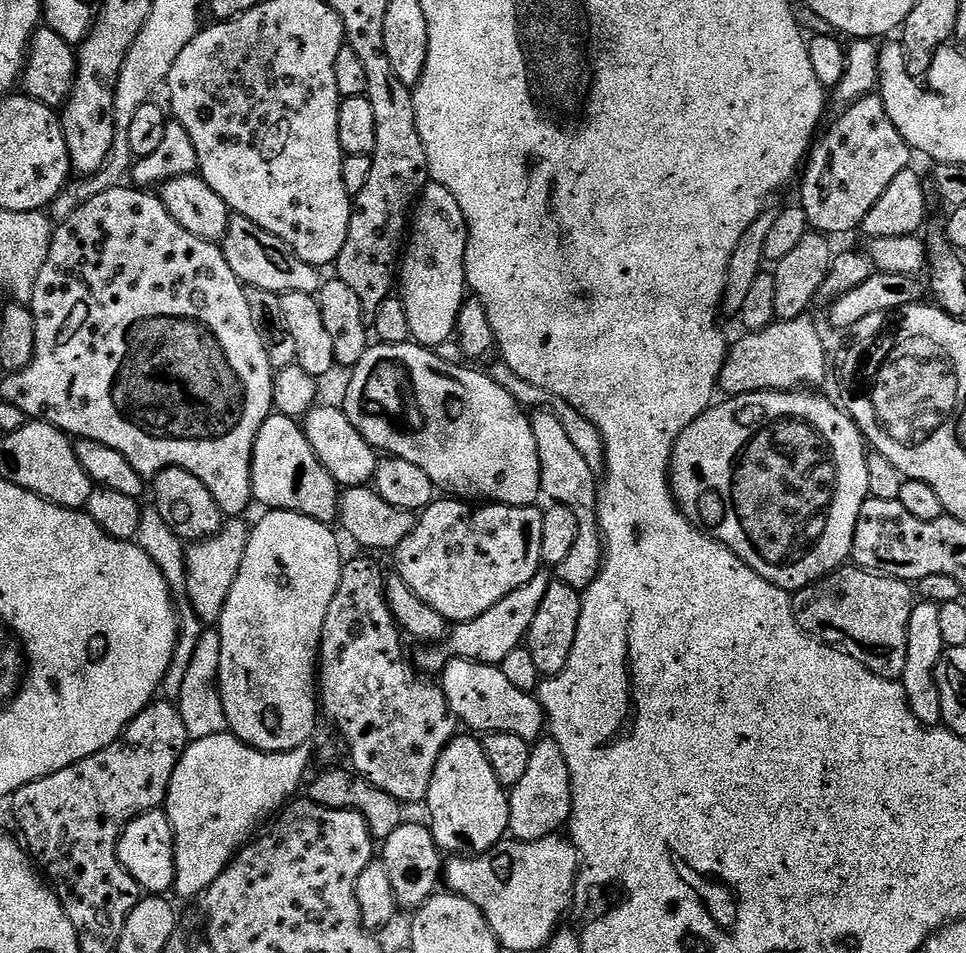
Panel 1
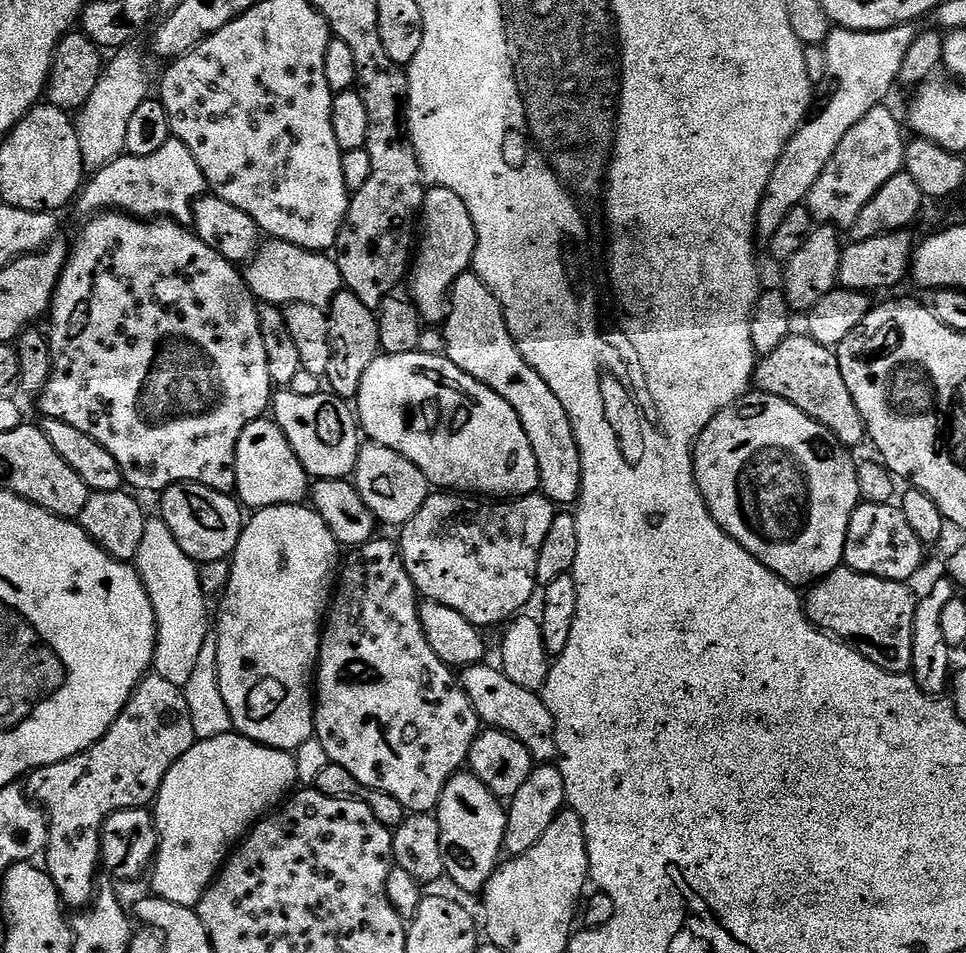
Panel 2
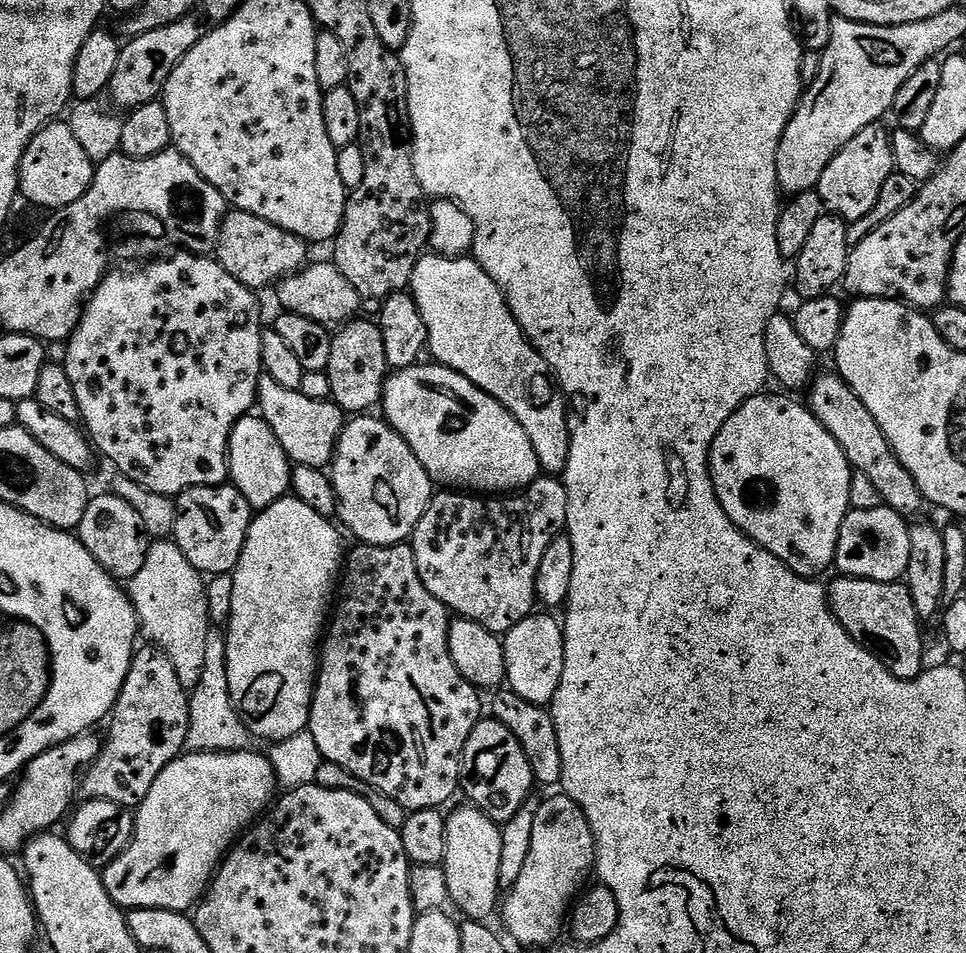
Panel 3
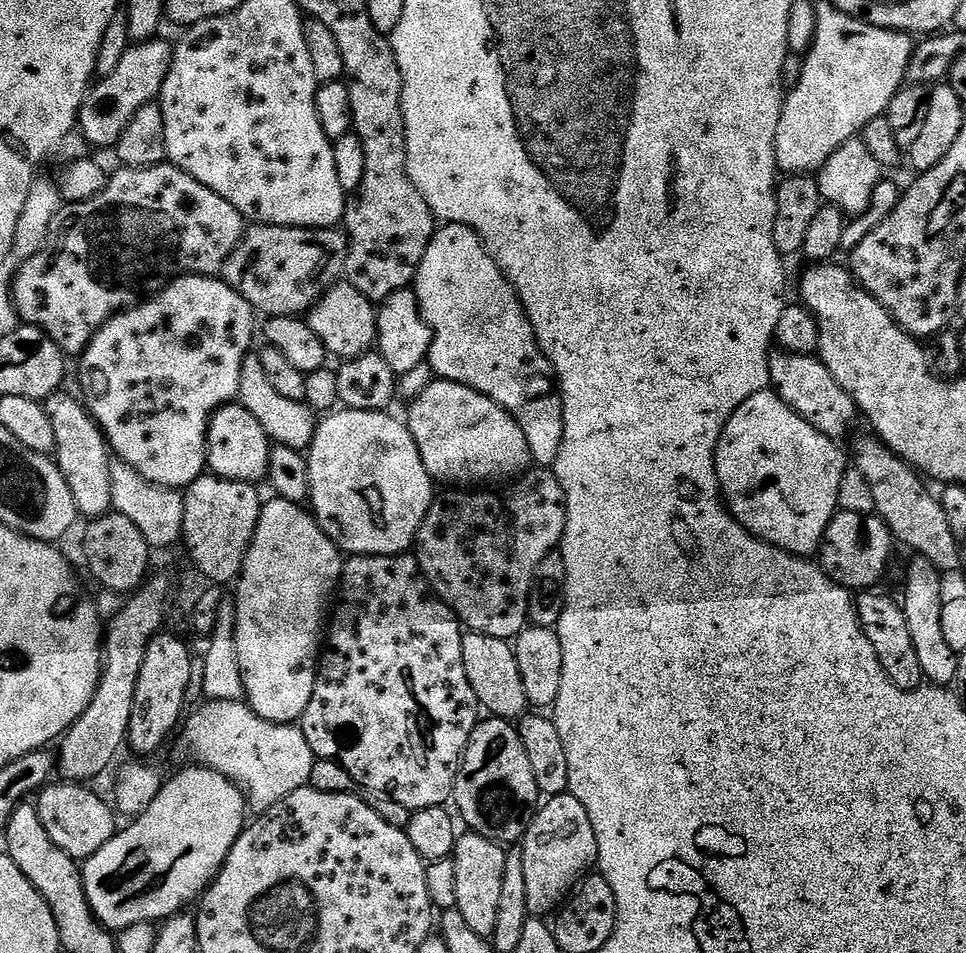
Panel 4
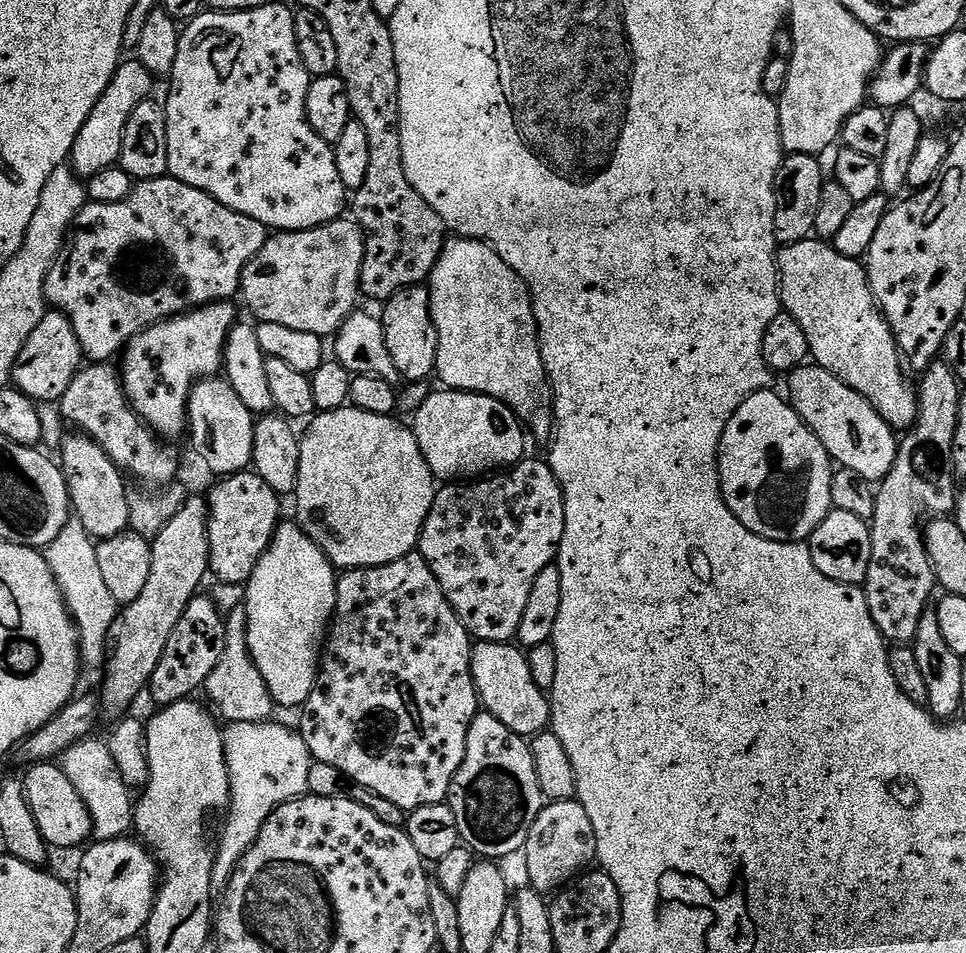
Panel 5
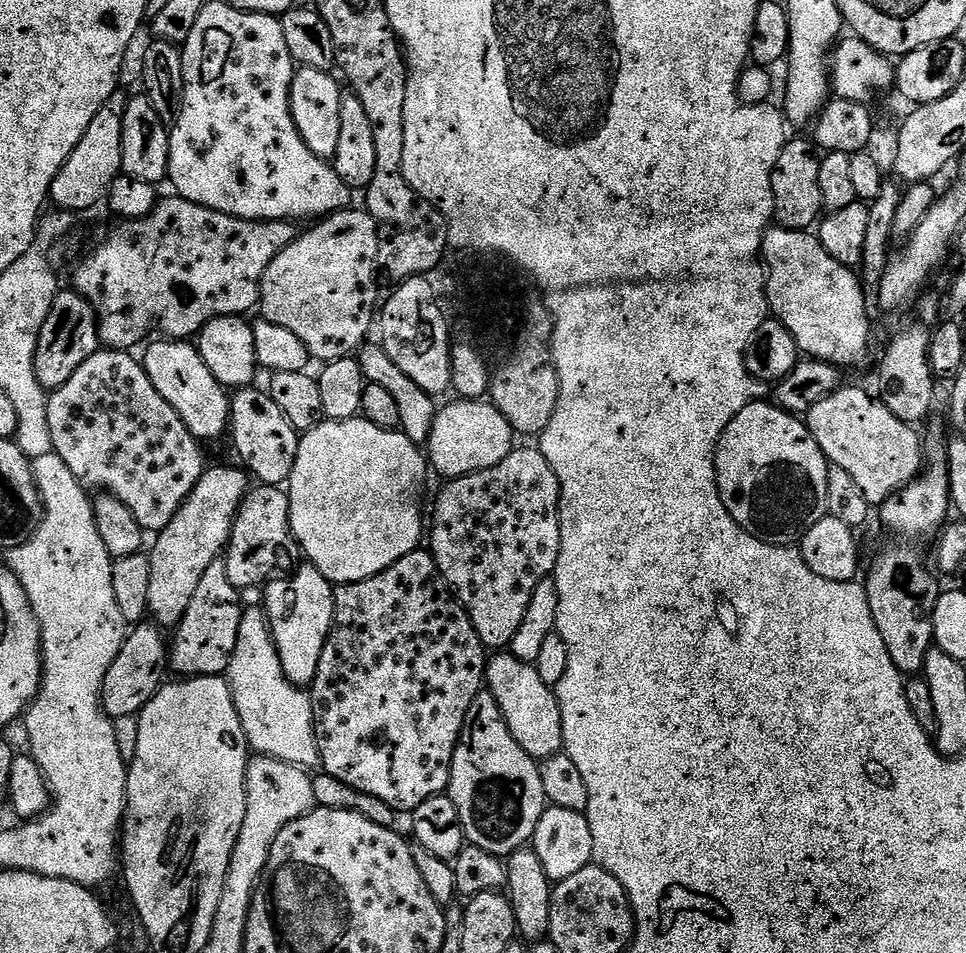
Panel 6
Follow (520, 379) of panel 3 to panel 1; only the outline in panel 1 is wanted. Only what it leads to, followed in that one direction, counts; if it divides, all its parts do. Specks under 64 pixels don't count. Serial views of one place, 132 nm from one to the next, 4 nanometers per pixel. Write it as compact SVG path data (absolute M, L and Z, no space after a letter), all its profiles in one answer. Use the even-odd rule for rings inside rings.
M431 182L425 184L415 201L414 211L410 216L410 235L407 237L406 247L398 265L398 298L406 306L406 319L410 321L412 340L421 344L423 348L439 349L439 344L444 344L451 338L458 319L458 336L466 355L484 354L493 349L495 340L489 320L486 318L485 308L475 298L468 299L469 301L463 306L468 286L464 269L467 245L468 223L462 214L462 206L458 206L458 198L454 198L454 194L446 190L446 186ZM540 410L532 417L532 429L539 452L540 489L551 503L565 505L578 518L577 539L565 561L556 566L555 577L573 589L583 592L592 584L603 564L604 543L597 518L599 489L597 473L587 465L570 441L564 426L551 413Z

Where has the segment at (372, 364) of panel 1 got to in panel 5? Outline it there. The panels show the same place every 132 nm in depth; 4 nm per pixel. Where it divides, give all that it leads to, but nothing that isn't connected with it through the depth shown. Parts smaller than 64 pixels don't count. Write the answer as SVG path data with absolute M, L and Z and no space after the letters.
M439 390L428 396L416 412L416 421L410 427L416 434L416 441L430 466L432 475L440 482L468 482L497 470L507 470L525 459L524 436L525 425L519 417L502 401L474 392Z

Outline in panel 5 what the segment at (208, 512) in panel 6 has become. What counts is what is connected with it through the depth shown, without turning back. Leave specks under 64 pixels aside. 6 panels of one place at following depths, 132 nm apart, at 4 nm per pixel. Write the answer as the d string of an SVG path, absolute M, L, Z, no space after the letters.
M189 495L174 518L150 543L150 579L134 602L123 605L114 632L114 643L102 668L104 689L99 689L98 695L103 711L107 715L109 712L113 718L123 717L133 711L132 703L139 698L140 691L143 693L147 689L154 670L158 670L162 650L166 650L166 642L170 642L170 634L174 626L178 626L178 618L182 618L188 603L201 591L200 583L204 575L209 575L207 499L203 495Z

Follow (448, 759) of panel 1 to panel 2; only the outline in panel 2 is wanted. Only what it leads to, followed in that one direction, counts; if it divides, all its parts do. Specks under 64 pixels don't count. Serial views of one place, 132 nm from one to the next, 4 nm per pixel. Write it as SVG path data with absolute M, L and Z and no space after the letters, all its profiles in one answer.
M461 770L450 778L450 782L446 782L434 815L440 824L440 849L447 879L452 879L464 892L483 893L488 879L501 863L502 853L505 851L504 835L508 813L501 797L494 795L471 770Z

